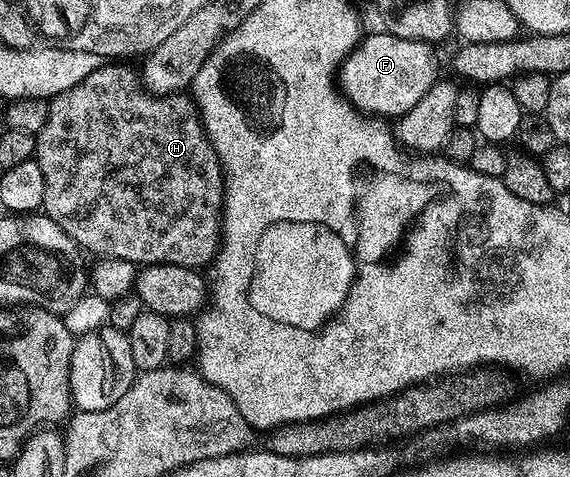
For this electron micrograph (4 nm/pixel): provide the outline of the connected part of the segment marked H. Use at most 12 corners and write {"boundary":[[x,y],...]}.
{"boundary":[[102,65],[35,135],[96,257],[207,268],[222,172],[187,94]]}

